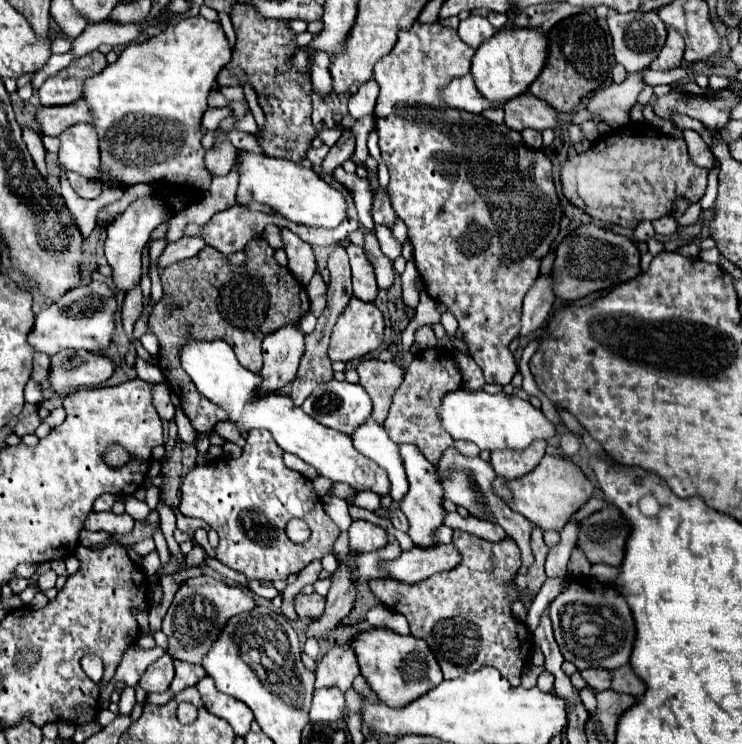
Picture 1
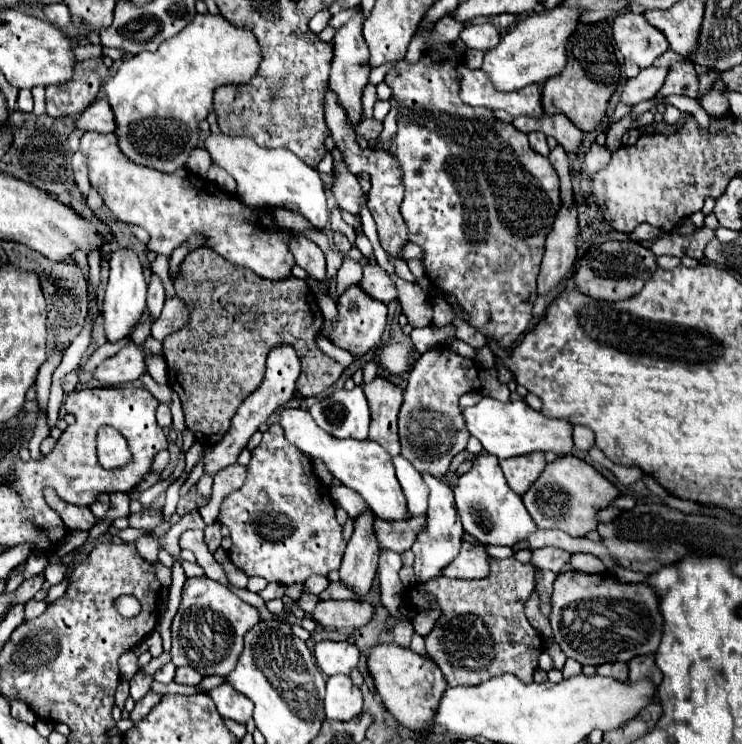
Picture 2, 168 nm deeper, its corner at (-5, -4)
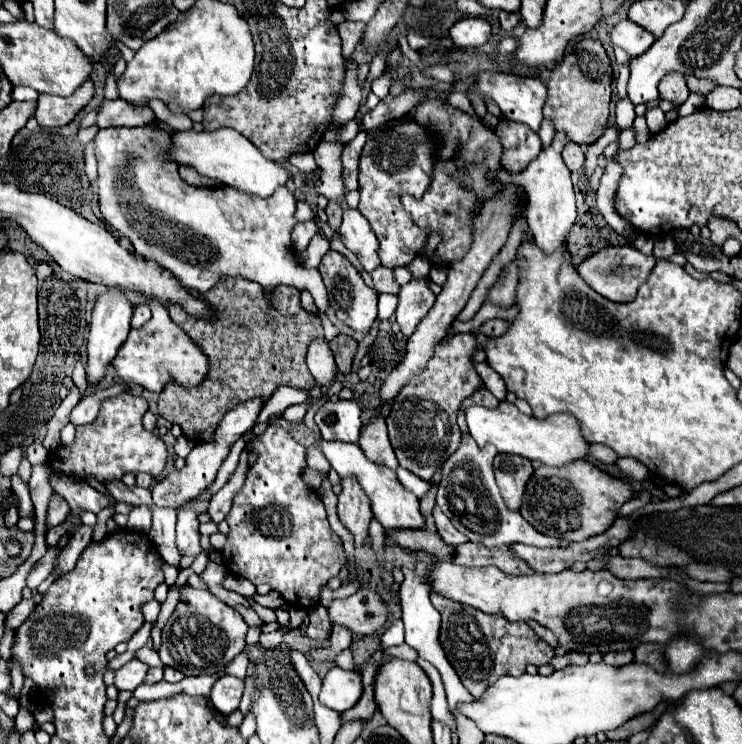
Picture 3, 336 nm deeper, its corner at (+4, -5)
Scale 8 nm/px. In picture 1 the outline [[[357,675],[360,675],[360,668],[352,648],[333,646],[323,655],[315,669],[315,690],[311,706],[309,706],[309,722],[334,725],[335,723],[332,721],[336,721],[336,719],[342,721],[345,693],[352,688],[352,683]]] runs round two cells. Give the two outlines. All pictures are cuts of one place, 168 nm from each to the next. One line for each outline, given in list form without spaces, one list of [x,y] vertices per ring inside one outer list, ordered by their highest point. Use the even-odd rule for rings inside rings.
[[[333,646],[317,662],[315,690],[334,687],[345,694],[357,675],[360,675],[360,668],[352,648]]]
[[[338,688],[317,689],[313,692],[311,706],[309,706],[309,722],[334,725],[332,721],[343,719],[345,694]]]

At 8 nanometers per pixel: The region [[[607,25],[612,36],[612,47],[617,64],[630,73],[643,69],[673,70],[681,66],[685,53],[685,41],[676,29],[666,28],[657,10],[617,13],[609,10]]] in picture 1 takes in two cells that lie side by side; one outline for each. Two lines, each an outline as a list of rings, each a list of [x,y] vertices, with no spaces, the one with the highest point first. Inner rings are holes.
[[[609,10],[607,16],[607,25],[612,36],[613,57],[615,57],[616,63],[623,65],[629,74],[649,68],[662,47],[664,47],[667,39],[666,24],[660,19],[657,10],[648,12],[635,11],[623,14]]]
[[[667,28],[667,39],[660,53],[649,69],[673,70],[681,66],[685,53],[685,41],[676,29]]]

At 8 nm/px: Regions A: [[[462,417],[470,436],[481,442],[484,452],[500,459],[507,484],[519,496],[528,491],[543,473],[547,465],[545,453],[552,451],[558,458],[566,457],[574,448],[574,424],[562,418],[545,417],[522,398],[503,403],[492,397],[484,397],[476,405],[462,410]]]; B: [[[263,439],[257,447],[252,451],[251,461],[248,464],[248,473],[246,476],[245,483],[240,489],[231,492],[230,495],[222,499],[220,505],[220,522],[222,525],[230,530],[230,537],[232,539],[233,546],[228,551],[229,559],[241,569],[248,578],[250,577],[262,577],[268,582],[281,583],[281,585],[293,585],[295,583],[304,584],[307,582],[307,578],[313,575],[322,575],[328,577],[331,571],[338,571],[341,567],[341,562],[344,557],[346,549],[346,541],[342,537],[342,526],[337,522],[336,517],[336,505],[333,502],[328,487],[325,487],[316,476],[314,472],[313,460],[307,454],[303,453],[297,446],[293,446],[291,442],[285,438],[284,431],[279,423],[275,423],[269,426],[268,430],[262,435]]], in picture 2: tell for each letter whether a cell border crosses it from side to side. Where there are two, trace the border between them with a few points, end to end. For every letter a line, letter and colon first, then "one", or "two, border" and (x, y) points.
A: two, border (544, 453), (533, 451), (500, 460)
B: one

